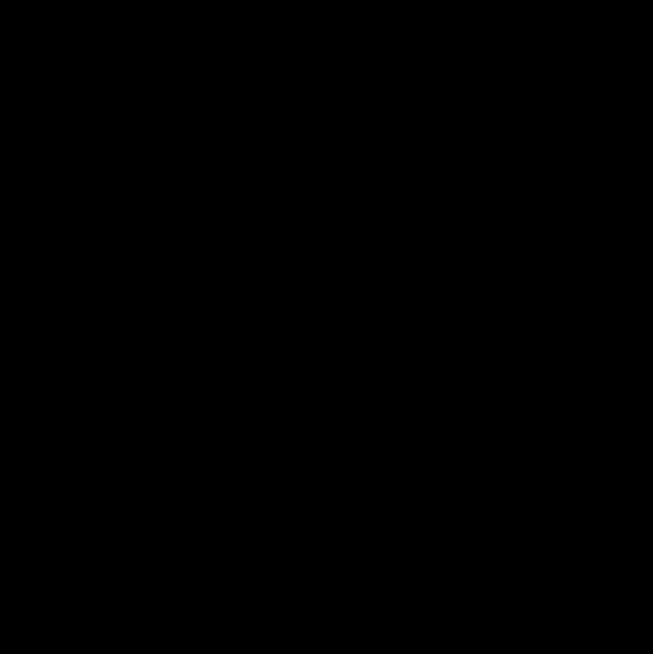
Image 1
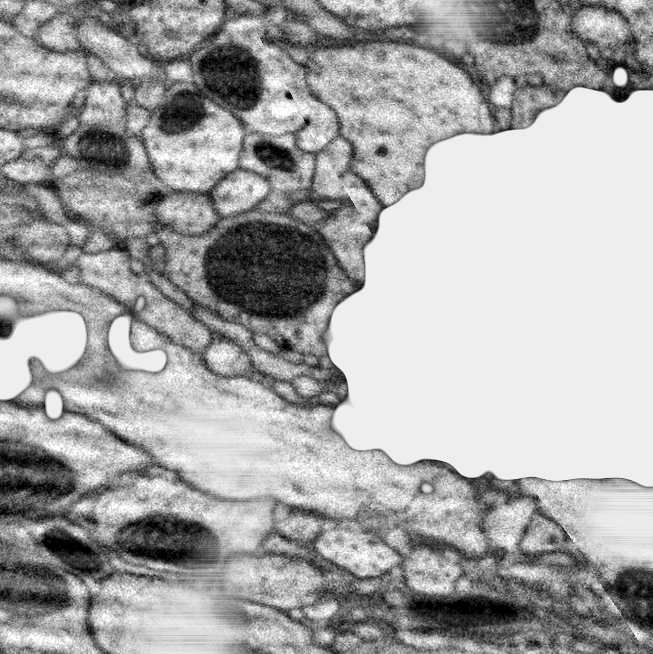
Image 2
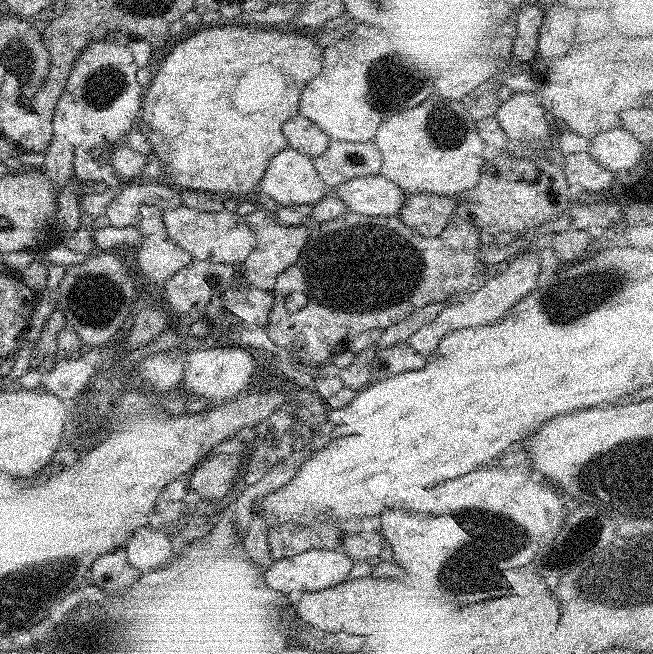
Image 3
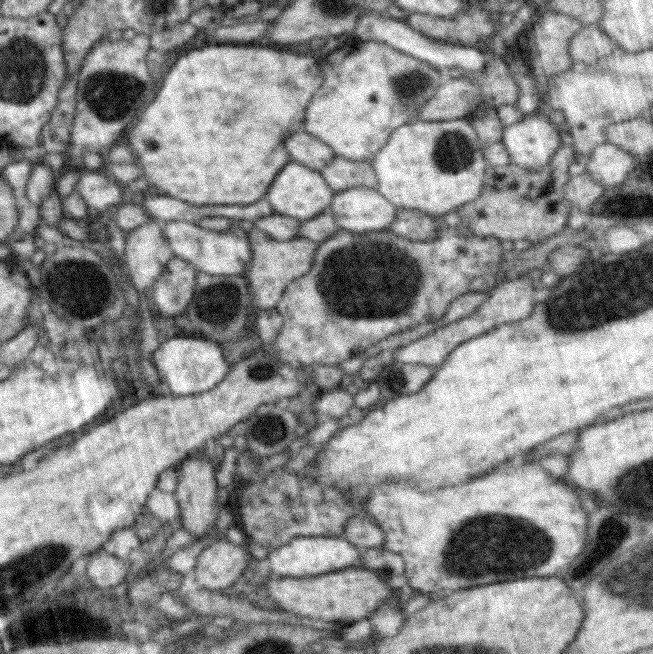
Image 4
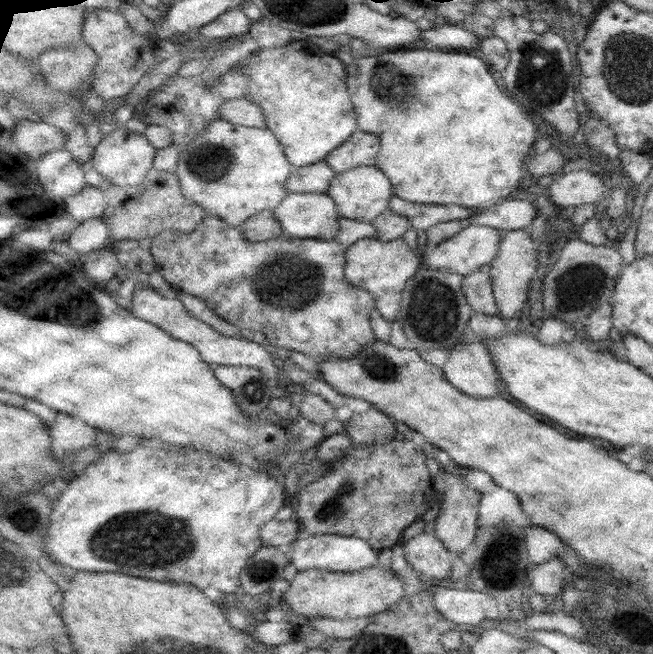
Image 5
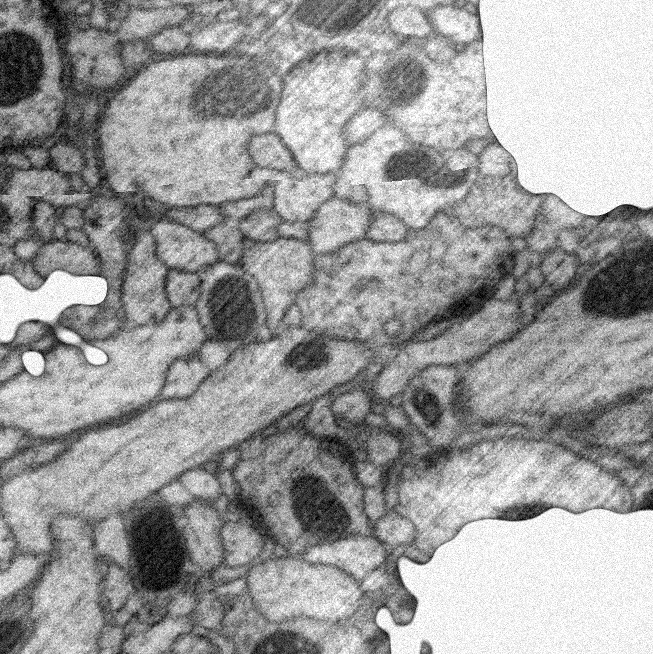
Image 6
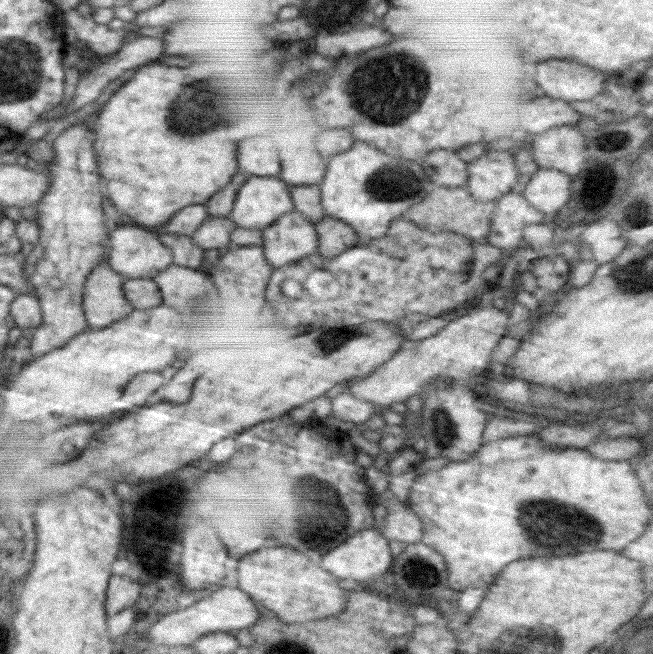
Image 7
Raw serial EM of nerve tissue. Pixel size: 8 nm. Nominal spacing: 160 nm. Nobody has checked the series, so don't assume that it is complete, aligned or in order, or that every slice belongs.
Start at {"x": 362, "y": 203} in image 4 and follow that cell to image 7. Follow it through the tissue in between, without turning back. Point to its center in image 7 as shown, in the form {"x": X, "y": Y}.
{"x": 292, "y": 238}

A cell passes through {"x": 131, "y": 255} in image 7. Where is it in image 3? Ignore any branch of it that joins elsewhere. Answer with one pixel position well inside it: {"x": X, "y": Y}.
{"x": 222, "y": 237}

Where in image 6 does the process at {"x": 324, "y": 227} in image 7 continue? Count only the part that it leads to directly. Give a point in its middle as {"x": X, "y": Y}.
{"x": 385, "y": 228}

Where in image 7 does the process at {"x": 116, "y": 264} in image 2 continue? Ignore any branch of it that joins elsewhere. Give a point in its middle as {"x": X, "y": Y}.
{"x": 460, "y": 352}

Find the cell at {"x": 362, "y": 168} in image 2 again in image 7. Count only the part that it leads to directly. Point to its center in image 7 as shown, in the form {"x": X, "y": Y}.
{"x": 168, "y": 140}

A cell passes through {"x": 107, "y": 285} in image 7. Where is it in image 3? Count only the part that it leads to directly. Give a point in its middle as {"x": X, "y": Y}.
{"x": 163, "y": 253}

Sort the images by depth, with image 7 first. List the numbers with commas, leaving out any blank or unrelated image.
7, 6, 5, 4, 3, 2

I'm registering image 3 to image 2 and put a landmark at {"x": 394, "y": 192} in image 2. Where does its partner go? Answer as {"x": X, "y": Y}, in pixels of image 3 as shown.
{"x": 255, "y": 167}

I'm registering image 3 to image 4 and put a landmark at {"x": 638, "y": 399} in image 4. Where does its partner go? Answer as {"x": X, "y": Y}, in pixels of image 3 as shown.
{"x": 627, "y": 387}

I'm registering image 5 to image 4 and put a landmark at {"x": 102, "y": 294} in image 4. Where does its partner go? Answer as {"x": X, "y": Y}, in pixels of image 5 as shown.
{"x": 550, "y": 294}

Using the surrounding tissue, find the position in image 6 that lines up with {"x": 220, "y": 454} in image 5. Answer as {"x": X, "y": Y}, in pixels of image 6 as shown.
{"x": 446, "y": 453}

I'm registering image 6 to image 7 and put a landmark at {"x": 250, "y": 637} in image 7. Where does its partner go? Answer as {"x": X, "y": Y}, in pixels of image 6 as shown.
{"x": 247, "y": 641}

